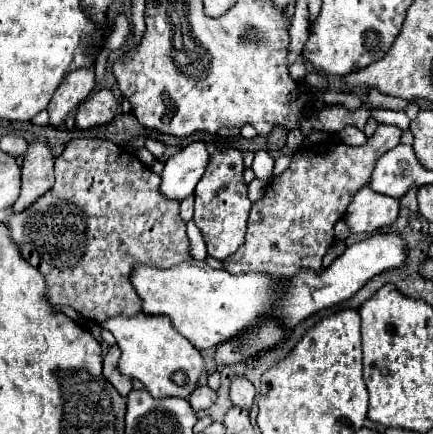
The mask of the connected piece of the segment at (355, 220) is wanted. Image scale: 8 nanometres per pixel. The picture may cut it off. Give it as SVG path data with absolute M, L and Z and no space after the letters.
M363 186L355 200L349 204L345 222L351 226L353 234L373 234L383 226L391 226L399 214L399 200L375 194L369 186Z

